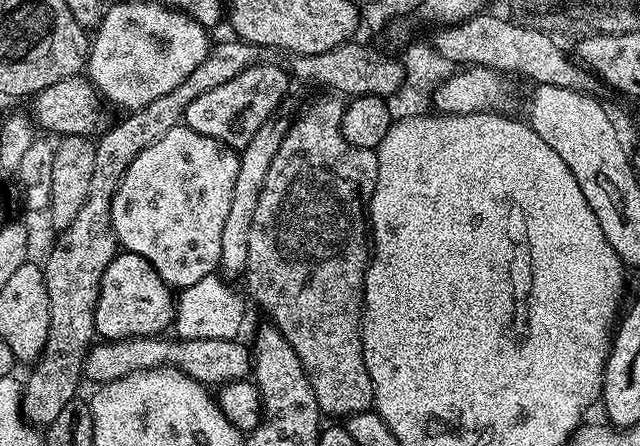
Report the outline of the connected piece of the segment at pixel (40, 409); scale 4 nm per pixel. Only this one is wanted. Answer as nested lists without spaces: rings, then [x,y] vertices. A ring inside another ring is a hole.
[[[239,39],[231,40],[220,41],[217,45],[215,42],[209,48],[206,59],[202,59],[202,63],[198,63],[198,67],[194,67],[194,71],[190,71],[190,75],[186,75],[174,91],[166,91],[166,95],[154,99],[154,103],[146,103],[146,107],[131,110],[121,116],[124,118],[117,125],[116,122],[109,124],[99,134],[95,142],[94,179],[90,179],[90,195],[86,195],[82,211],[74,215],[74,223],[62,230],[57,236],[60,238],[56,246],[42,261],[46,291],[50,295],[50,331],[46,335],[46,347],[40,352],[40,360],[31,366],[32,374],[28,382],[25,380],[22,385],[20,407],[29,425],[47,427],[58,419],[66,403],[77,400],[79,393],[76,392],[84,377],[84,360],[97,336],[94,311],[100,280],[118,252],[116,237],[112,234],[112,200],[122,175],[126,175],[126,167],[130,167],[130,163],[134,163],[134,159],[138,159],[150,143],[158,143],[166,131],[181,124],[186,107],[190,107],[198,95],[206,95],[206,91],[214,91],[214,87],[234,79],[234,75],[261,64],[261,46]]]

